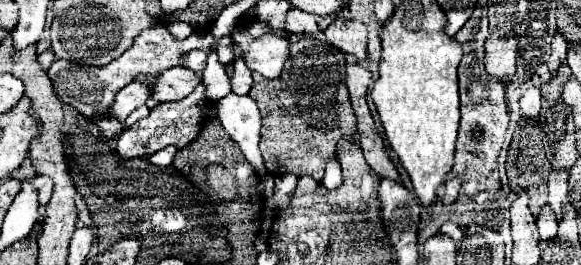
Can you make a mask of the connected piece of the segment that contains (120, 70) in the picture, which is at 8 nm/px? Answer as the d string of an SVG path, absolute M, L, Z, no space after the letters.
M161 24L149 28L149 30L143 30L133 46L123 54L119 56L117 60L109 62L107 66L87 66L87 64L77 64L77 62L69 62L69 60L55 60L53 62L53 70L49 70L49 78L53 82L53 88L57 92L57 96L73 106L81 116L89 118L101 132L105 138L113 140L117 138L125 126L115 120L115 118L109 118L109 110L111 110L111 104L115 100L115 94L125 88L129 82L133 82L139 74L159 74L159 68L173 68L177 66L177 62L191 50L203 50L205 54L209 54L211 50L217 50L217 58L221 64L229 64L233 58L231 58L231 36L223 36L219 38L217 42L213 40L211 32L203 32L203 34L197 34L193 32L189 38L185 40L177 40L169 34L169 30Z

